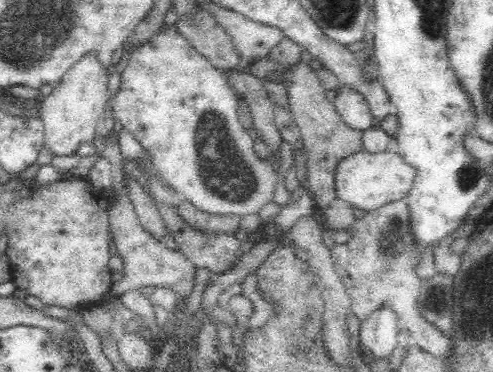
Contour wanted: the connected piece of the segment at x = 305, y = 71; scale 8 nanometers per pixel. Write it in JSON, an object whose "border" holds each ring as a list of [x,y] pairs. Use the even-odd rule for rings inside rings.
{"border":[[[302,61],[287,75],[291,80],[289,87],[290,115],[301,130],[304,149],[307,155],[308,191],[316,203],[316,214],[322,215],[324,207],[336,196],[337,167],[352,153],[365,150],[365,133],[347,125],[337,113],[336,107],[324,94],[324,88],[316,71]]]}

